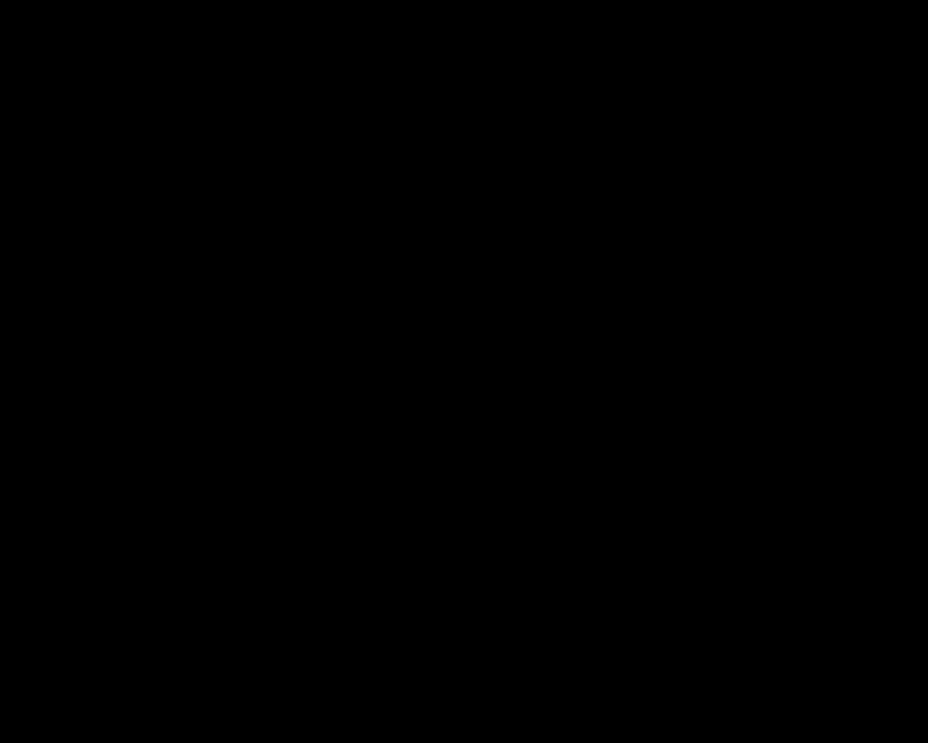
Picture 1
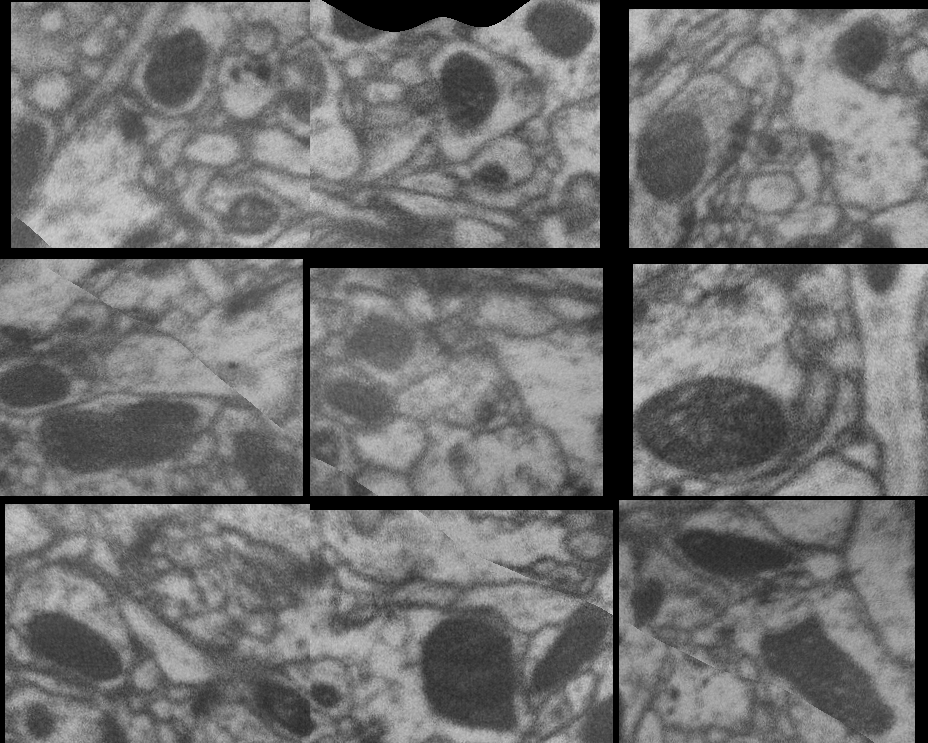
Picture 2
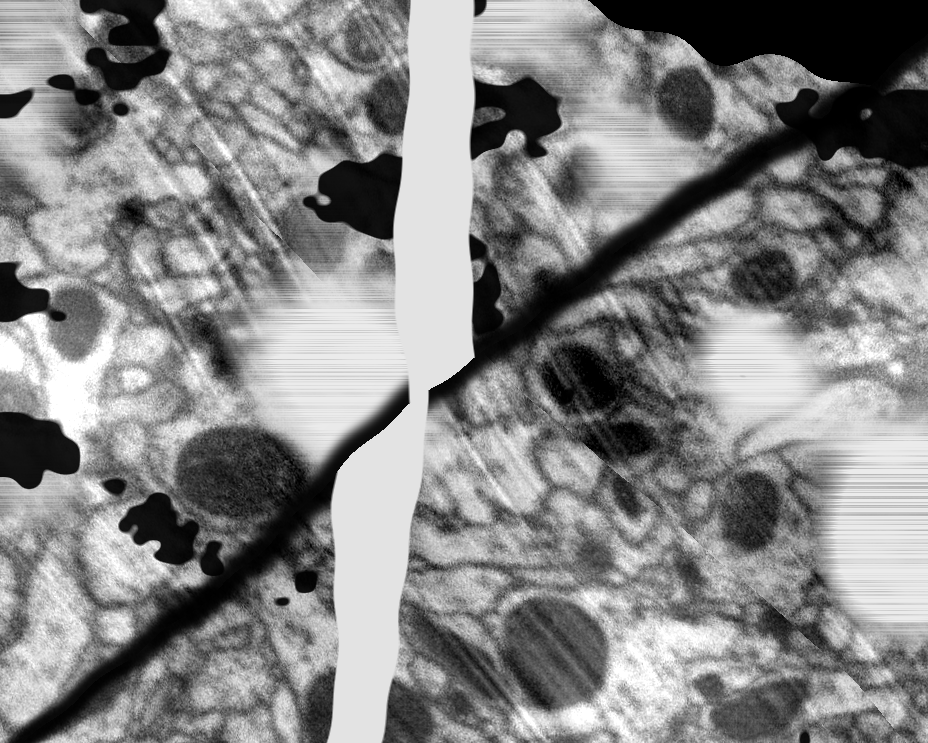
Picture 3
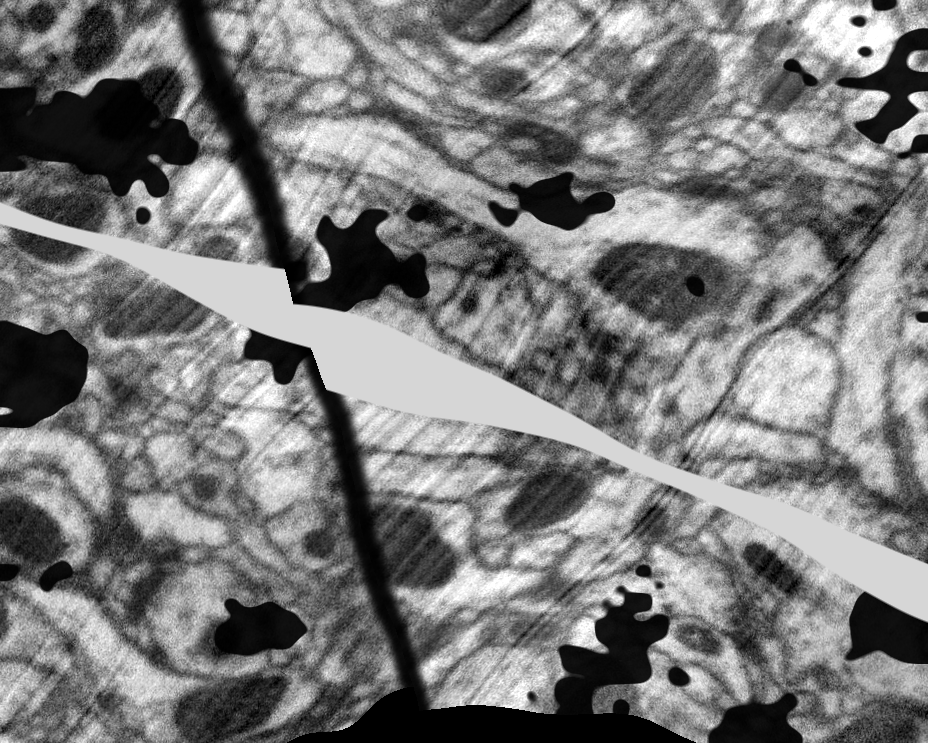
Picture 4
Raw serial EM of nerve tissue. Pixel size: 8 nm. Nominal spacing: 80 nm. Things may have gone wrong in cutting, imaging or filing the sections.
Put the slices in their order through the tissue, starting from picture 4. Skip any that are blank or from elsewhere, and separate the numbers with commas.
4, 2, 3

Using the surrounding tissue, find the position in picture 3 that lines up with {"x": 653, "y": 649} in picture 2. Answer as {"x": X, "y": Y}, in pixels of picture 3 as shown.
{"x": 275, "y": 630}

